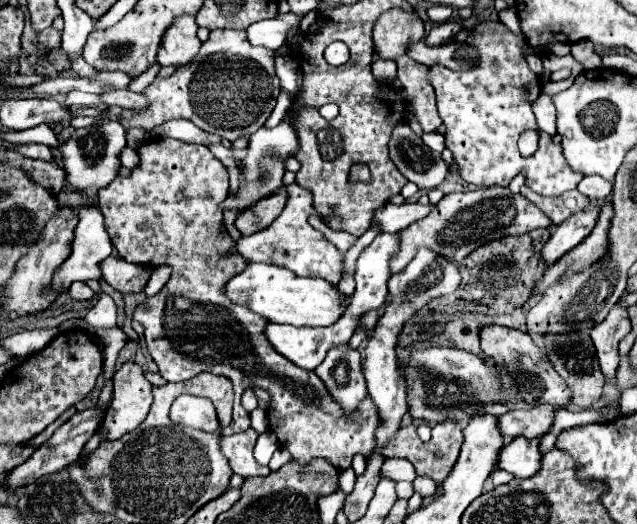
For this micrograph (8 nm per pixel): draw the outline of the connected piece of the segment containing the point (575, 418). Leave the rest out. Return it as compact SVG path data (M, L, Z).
M609 406L605 408L599 408L599 410L589 410L589 412L571 412L571 410L559 410L557 412L557 420L551 428L549 434L545 434L545 438L541 438L541 454L546 454L547 450L551 448L551 440L555 440L567 426L573 428L573 426L583 426L587 422L593 422L597 418L601 418L605 412L607 412Z

